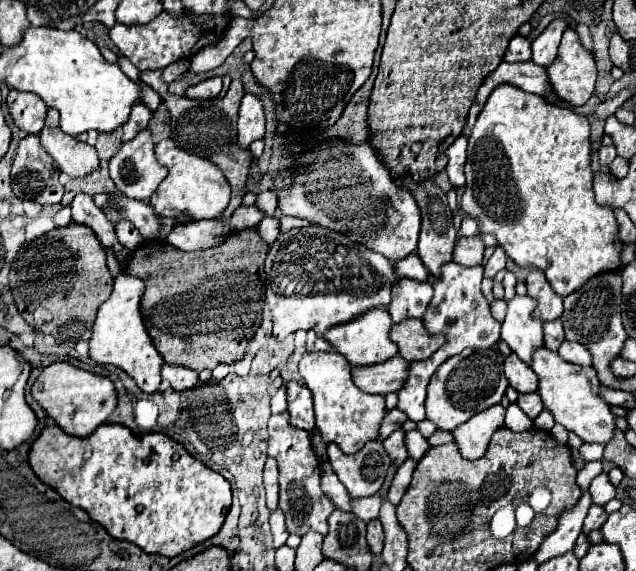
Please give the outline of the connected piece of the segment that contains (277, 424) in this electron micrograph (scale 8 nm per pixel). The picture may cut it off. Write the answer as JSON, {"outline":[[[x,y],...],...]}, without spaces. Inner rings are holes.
{"outline":[[[277,414],[269,420],[269,448],[267,454],[277,460],[279,466],[279,508],[285,512],[289,534],[303,536],[309,530],[327,534],[327,516],[333,512],[333,502],[319,488],[319,460],[311,448],[311,438],[307,430],[289,424],[289,414]]]}

